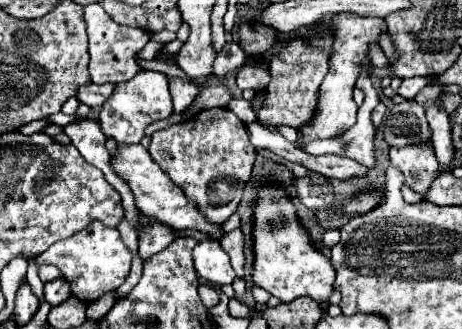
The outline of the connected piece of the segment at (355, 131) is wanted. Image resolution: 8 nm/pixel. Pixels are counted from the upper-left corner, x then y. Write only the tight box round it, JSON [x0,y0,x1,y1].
[300,72,380,166]

